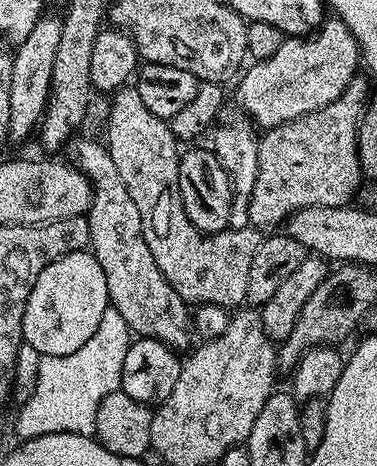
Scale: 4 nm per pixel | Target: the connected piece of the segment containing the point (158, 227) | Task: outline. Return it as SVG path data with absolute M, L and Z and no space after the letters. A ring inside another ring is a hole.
M136 87L116 90L111 100L109 126L105 129L103 141L132 202L139 207L147 245L159 271L186 303L194 306L217 304L228 311L244 306L247 279L251 276L251 259L255 259L255 251L259 251L262 234L253 227L200 233L191 219L187 219L187 211L183 207L177 178L179 142L169 130L168 120L151 115L143 99L139 99Z

